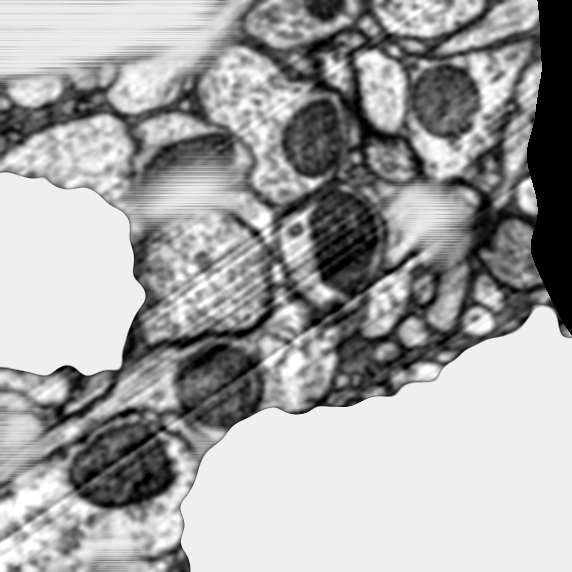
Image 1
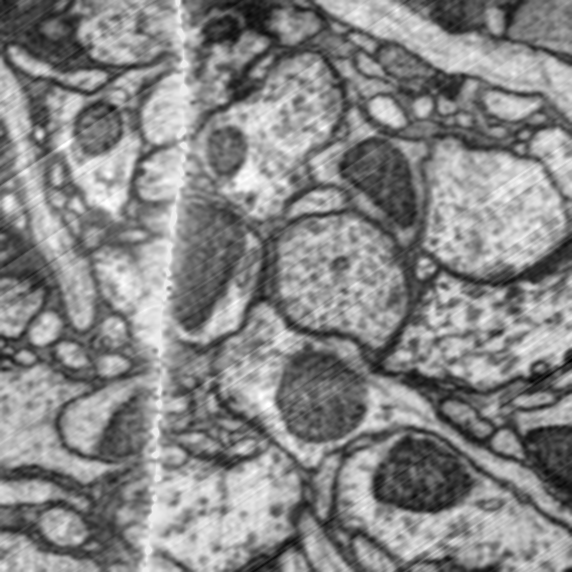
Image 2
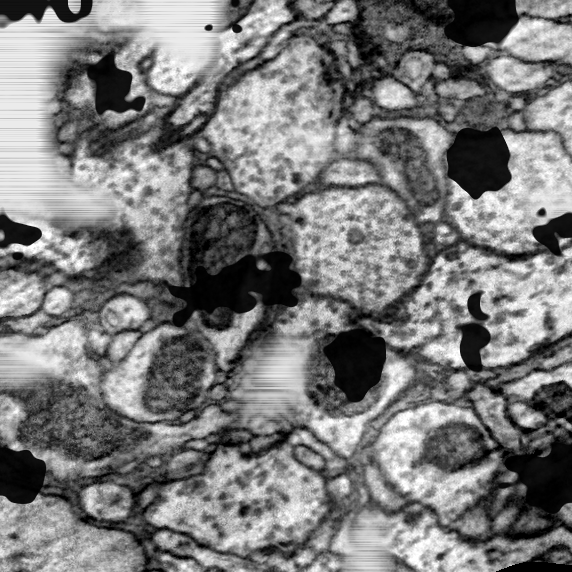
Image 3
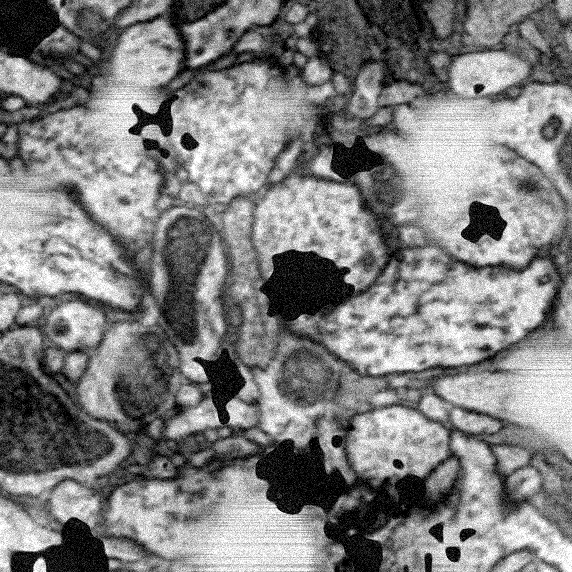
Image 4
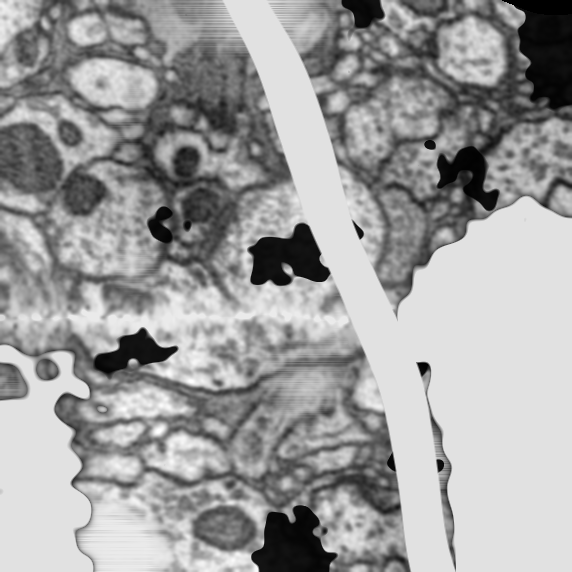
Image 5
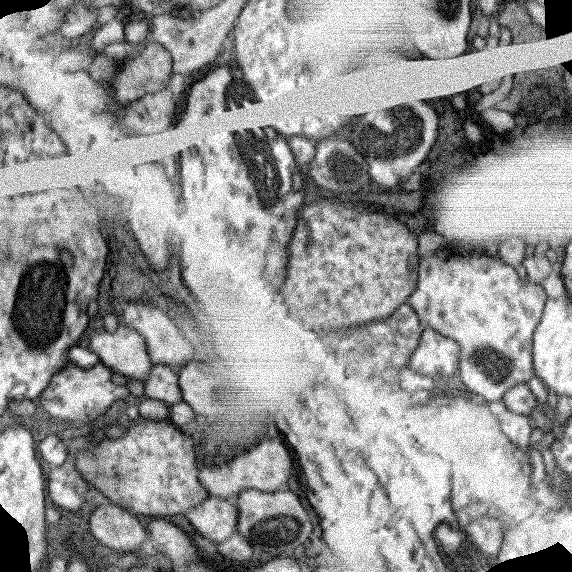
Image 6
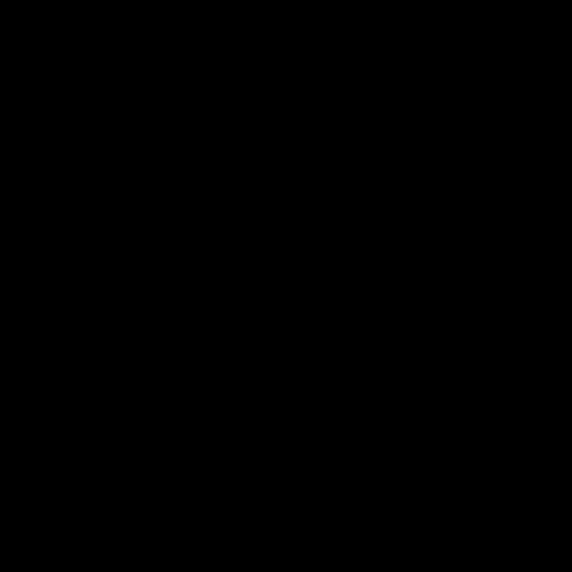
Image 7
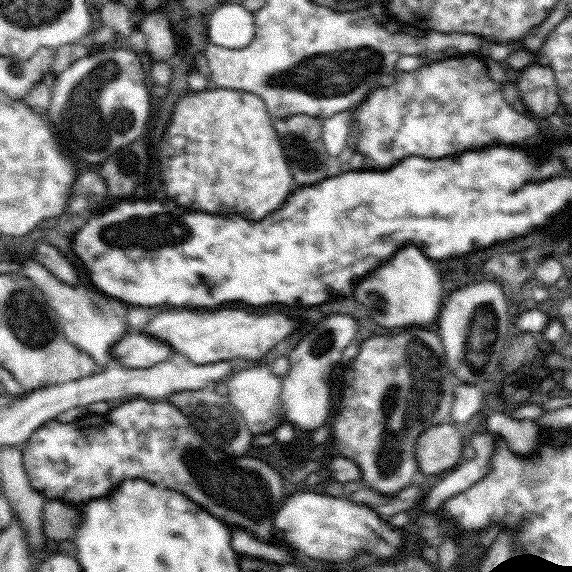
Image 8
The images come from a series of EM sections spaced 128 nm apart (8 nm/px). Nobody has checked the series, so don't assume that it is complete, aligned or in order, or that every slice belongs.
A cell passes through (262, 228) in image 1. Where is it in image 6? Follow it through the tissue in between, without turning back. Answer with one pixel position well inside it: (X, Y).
(395, 130)

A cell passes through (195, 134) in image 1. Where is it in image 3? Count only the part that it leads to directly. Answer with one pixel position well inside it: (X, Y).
(409, 153)

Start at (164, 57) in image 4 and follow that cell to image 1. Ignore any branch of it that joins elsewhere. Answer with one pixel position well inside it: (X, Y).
(381, 81)

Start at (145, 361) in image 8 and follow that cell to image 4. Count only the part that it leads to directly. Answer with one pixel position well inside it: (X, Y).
(472, 423)

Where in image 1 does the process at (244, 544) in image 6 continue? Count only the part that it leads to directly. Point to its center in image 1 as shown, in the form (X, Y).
(475, 321)

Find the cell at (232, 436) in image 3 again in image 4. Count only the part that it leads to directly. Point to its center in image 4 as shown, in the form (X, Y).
(230, 448)

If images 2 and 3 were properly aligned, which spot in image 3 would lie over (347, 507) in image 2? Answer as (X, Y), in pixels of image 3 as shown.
(378, 482)

